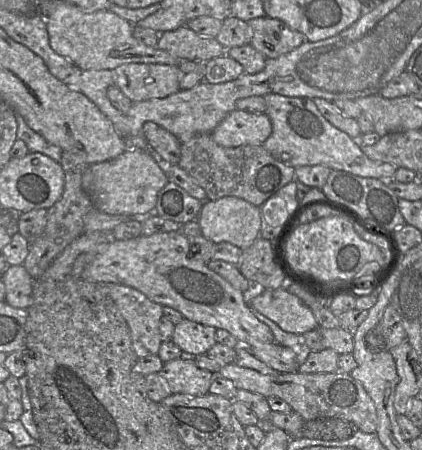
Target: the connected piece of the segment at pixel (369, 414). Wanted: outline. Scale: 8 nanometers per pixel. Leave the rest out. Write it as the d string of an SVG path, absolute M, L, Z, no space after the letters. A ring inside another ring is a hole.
M234 363L222 365L217 373L233 382L237 389L244 389L266 398L278 397L287 402L293 412L305 421L318 418L339 418L355 424L359 431L374 433L378 418L376 407L361 382L350 373L283 373L265 375L254 369L240 367Z

